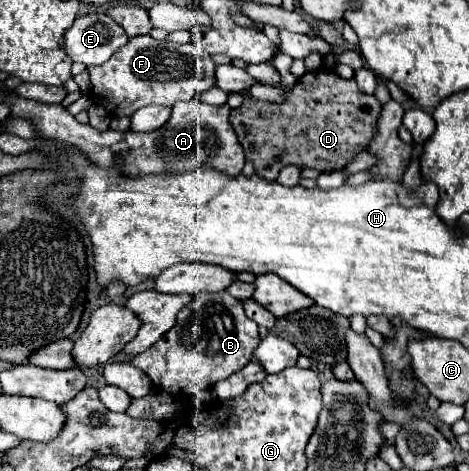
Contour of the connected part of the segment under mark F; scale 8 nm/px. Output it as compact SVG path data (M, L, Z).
M151 35L131 37L119 53L115 53L107 63L89 67L93 97L97 105L103 105L111 115L129 117L139 107L151 103L173 107L177 101L199 99L201 93L215 87L215 63L195 43L169 43L155 41Z

